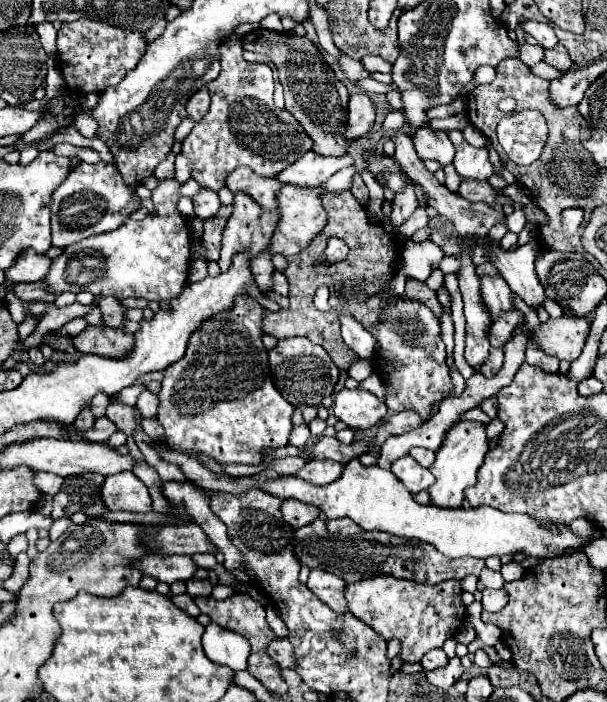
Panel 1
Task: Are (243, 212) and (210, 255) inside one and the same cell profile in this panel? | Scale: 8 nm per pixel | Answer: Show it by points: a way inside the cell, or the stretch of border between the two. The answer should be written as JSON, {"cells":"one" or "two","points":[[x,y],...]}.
{"cells":"two","points":[[218,262],[221,251],[222,235],[224,229],[226,228],[226,223],[228,222],[230,215],[232,214],[233,206]]}

